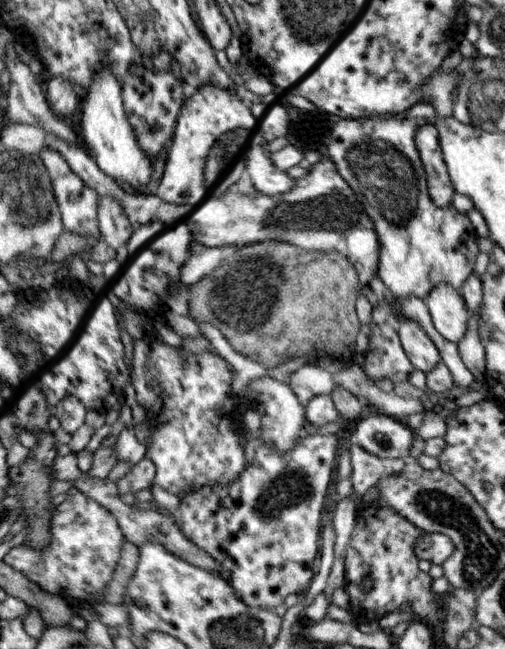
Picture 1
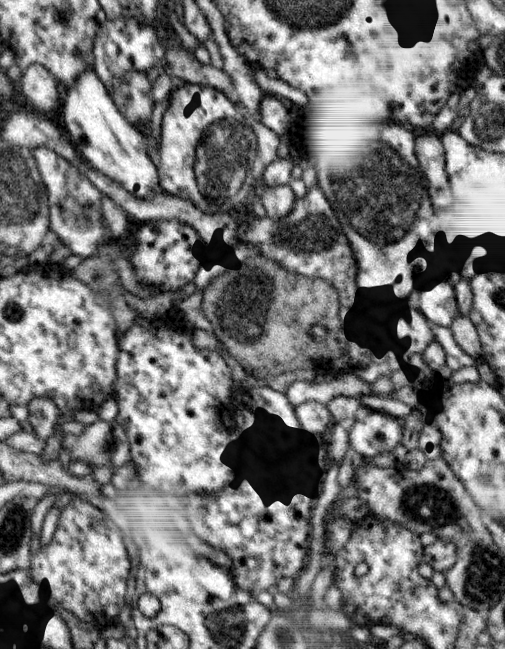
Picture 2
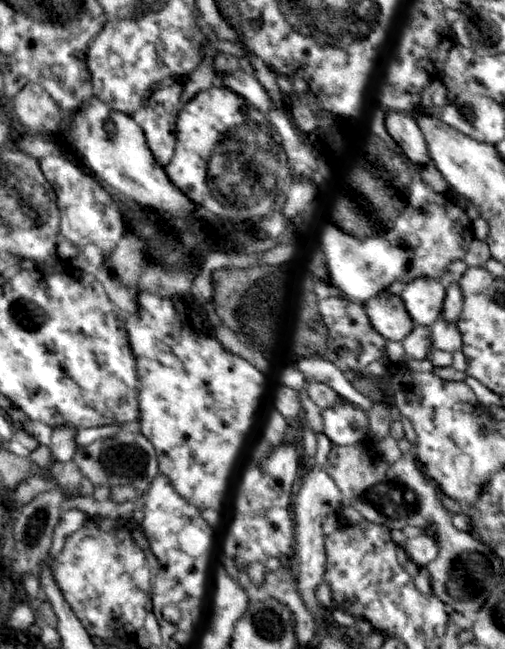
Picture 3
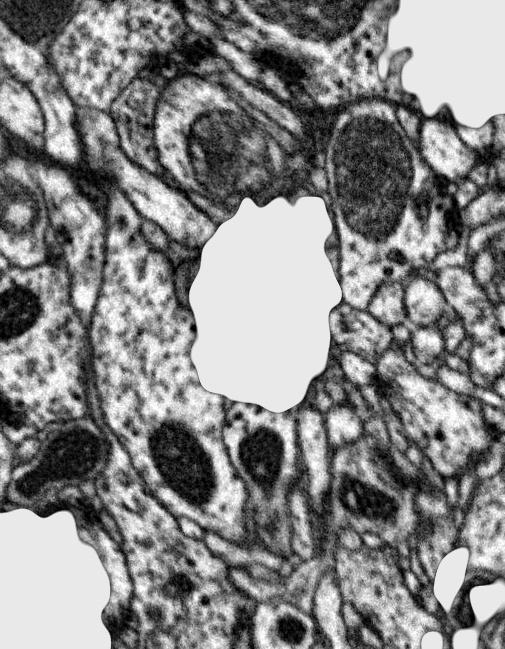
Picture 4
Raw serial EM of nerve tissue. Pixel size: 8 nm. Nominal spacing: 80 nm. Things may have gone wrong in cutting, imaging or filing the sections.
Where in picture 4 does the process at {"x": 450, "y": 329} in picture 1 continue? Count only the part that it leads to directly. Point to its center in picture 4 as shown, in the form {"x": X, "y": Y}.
{"x": 424, "y": 301}

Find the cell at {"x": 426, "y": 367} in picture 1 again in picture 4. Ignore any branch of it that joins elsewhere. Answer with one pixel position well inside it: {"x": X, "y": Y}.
{"x": 387, "y": 307}

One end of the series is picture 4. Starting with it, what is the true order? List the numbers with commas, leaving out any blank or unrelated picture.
4, 3, 2, 1

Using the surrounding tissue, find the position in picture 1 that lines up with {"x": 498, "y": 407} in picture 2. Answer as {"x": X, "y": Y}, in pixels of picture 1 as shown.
{"x": 500, "y": 426}

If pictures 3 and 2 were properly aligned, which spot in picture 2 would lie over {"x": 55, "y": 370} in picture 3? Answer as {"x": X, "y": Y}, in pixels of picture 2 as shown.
{"x": 33, "y": 360}

